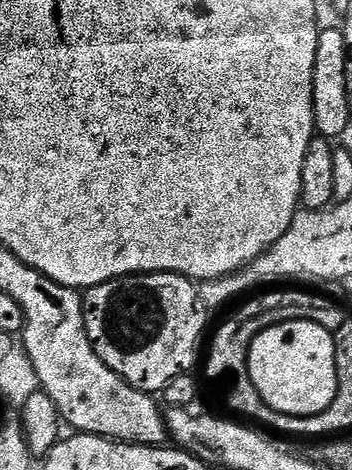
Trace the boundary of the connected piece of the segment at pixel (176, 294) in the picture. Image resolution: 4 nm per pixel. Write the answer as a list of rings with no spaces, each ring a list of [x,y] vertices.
[[[166,273],[126,275],[124,279],[110,279],[108,283],[86,288],[83,316],[87,336],[97,357],[101,357],[101,361],[105,361],[105,365],[109,365],[109,369],[113,369],[113,373],[120,375],[126,383],[148,393],[162,392],[173,377],[186,375],[192,370],[208,318],[199,299],[198,286],[184,275]]]

